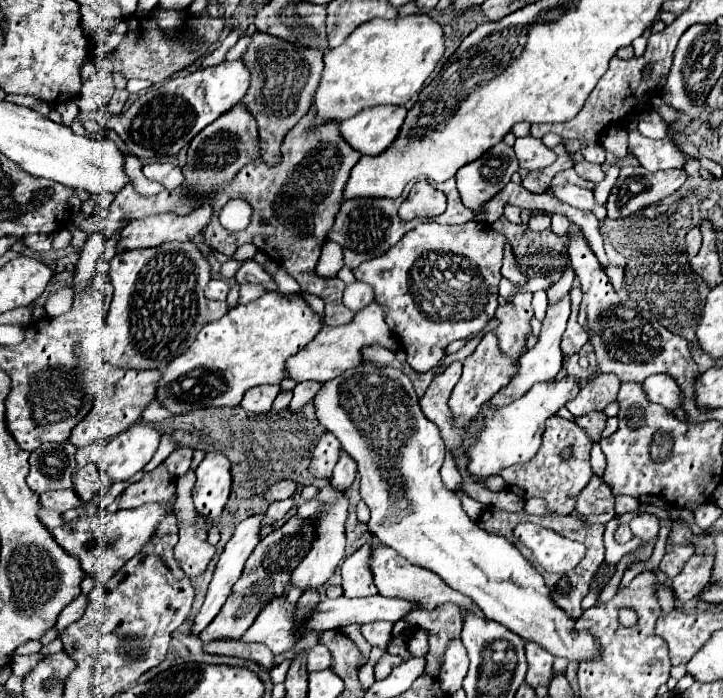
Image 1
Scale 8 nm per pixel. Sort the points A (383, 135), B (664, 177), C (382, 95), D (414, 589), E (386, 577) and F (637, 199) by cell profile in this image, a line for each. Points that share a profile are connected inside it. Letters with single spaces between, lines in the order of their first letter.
A
B F
C
D E

